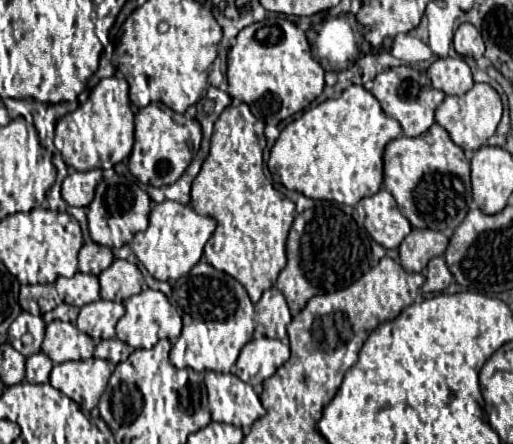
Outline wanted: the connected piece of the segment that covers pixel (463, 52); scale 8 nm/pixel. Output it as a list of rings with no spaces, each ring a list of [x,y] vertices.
[[[470,22],[460,24],[458,30],[454,32],[454,50],[460,56],[470,56],[470,58],[480,58],[484,54],[484,40]]]

